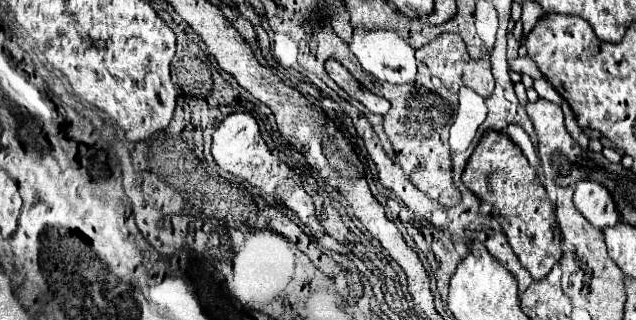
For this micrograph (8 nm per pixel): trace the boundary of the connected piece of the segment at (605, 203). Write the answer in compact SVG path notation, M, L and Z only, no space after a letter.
M582 181L574 187L574 207L596 227L606 229L620 221L616 205L600 183L594 181Z

